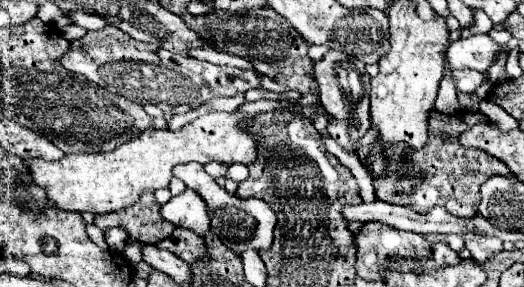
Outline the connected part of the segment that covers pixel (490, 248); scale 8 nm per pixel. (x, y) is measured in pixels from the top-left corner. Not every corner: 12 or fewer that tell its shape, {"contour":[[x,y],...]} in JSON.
{"contour":[[468,232],[466,248],[478,262],[488,262],[502,252],[500,238]]}

